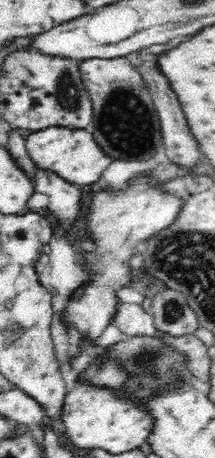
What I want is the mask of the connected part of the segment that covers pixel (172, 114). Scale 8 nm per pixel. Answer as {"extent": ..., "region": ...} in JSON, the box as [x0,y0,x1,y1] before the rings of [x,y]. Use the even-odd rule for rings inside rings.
{"extent":[139,54,199,168],"region":[[[141,54],[139,56],[139,72],[143,76],[143,80],[147,82],[151,94],[153,94],[153,102],[157,106],[157,114],[161,120],[161,128],[163,128],[162,142],[164,144],[166,156],[169,161],[175,163],[178,167],[192,168],[191,164],[195,164],[199,160],[199,146],[195,142],[195,138],[189,134],[189,126],[187,126],[187,118],[183,114],[183,108],[179,104],[177,92],[173,92],[173,86],[169,84],[169,78],[163,76],[161,66],[159,66],[159,56],[157,54]]]}

